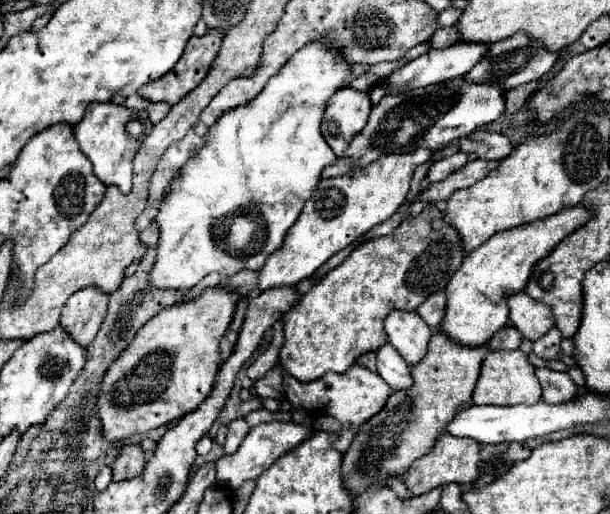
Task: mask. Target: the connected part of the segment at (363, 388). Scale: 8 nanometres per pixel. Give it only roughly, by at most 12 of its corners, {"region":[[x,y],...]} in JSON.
{"region":[[354,363],[346,373],[298,381],[284,369],[292,409],[340,423],[344,453],[358,425],[392,393],[378,373]]}

